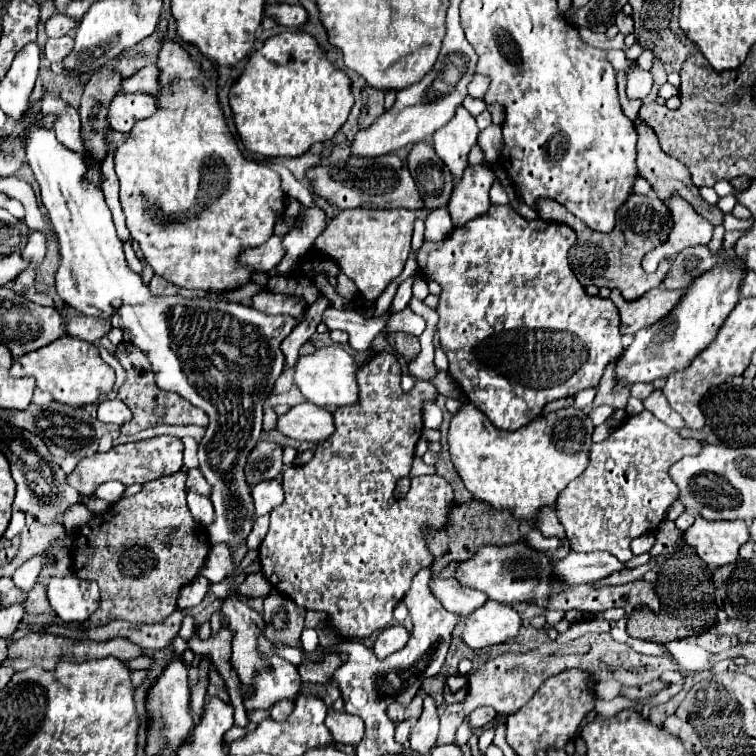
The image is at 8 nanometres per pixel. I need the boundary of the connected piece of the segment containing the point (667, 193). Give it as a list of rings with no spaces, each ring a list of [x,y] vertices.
[[[636,120],[636,124],[638,124],[638,158],[636,158],[636,164],[638,164],[640,176],[650,182],[650,186],[654,188],[654,192],[658,194],[658,198],[660,198],[662,202],[668,202],[674,194],[678,194],[680,198],[684,198],[686,202],[690,202],[690,206],[694,206],[694,210],[696,210],[702,218],[706,218],[708,222],[712,222],[714,226],[718,226],[718,224],[722,222],[722,212],[718,210],[718,206],[710,206],[708,202],[704,202],[704,198],[700,196],[698,188],[692,184],[686,166],[682,166],[682,162],[678,162],[676,158],[672,158],[672,156],[668,156],[668,154],[664,154],[664,152],[660,150],[658,138],[654,136],[652,128],[644,126],[640,120]]]

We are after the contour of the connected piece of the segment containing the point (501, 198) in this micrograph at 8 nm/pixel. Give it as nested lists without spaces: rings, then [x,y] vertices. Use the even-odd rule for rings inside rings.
[[[496,178],[496,182],[490,188],[490,202],[492,204],[508,204],[508,196],[506,196],[506,192],[502,188],[502,182],[498,178]]]

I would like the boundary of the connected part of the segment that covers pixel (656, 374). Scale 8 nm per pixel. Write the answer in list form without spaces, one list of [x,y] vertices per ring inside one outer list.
[[[734,258],[734,262],[724,262],[700,278],[696,278],[688,288],[682,302],[654,326],[640,330],[634,342],[622,352],[616,362],[614,378],[620,384],[632,386],[636,382],[652,382],[656,378],[668,378],[686,366],[716,338],[722,322],[734,310],[738,302],[738,288],[744,278],[744,260]]]

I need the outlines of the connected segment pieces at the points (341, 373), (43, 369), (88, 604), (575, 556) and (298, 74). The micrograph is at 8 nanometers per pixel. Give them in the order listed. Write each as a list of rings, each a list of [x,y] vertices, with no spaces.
[[[320,348],[310,356],[302,356],[296,364],[294,382],[300,388],[302,396],[322,408],[342,408],[358,402],[358,382],[356,382],[356,364],[354,358],[342,348]]]
[[[64,336],[40,350],[16,358],[10,374],[16,378],[34,376],[40,390],[50,392],[56,402],[62,402],[66,406],[94,404],[102,394],[112,392],[114,388],[114,370],[100,358],[96,346],[72,336]]]
[[[74,574],[48,580],[48,600],[54,614],[72,626],[82,626],[98,610],[100,592],[96,582],[80,580]]]
[[[570,552],[566,558],[554,564],[554,576],[558,582],[566,586],[574,586],[578,582],[596,582],[602,580],[614,572],[626,570],[628,566],[614,558],[608,552]]]
[[[298,30],[282,32],[256,50],[230,90],[234,122],[246,150],[266,158],[306,154],[312,144],[328,142],[346,122],[354,104],[350,78],[326,60],[318,42]]]

